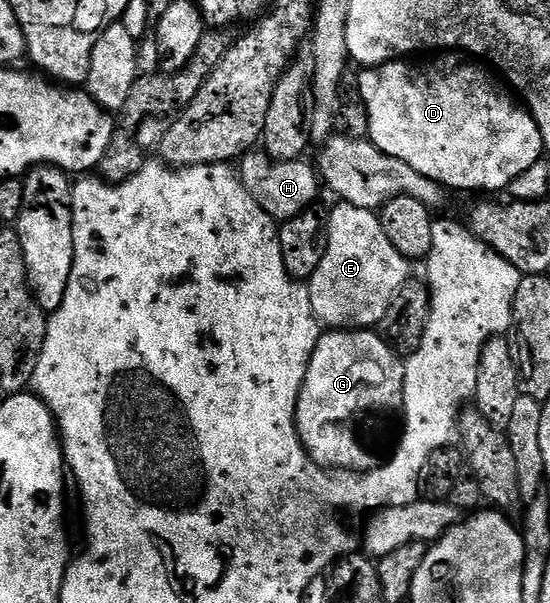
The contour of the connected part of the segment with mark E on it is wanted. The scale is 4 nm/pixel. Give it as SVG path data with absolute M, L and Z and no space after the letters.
M344 201L337 203L334 211L329 211L326 220L326 251L324 260L320 260L320 268L308 279L312 312L319 323L330 330L365 330L377 327L384 320L384 312L388 312L388 304L400 292L406 282L411 281L411 263L388 240L382 227L382 219L373 210L356 208Z

